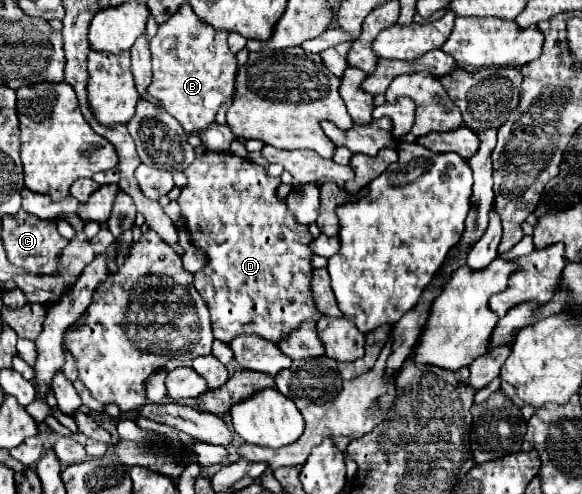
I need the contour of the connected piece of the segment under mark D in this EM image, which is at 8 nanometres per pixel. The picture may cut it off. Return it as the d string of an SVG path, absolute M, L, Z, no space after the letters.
M206 150L204 154L198 154L196 160L184 170L188 182L182 188L180 196L178 196L178 204L180 210L186 218L188 224L188 232L192 238L192 244L200 250L204 250L208 254L208 266L202 268L198 274L194 274L194 286L200 292L200 296L206 300L208 310L210 310L210 320L212 320L212 330L214 330L214 338L222 340L222 342L232 342L232 338L240 336L240 334L258 334L270 342L280 342L284 336L288 336L288 332L294 332L302 320L312 318L318 320L320 312L316 312L316 306L312 304L312 292L310 292L310 278L312 278L312 266L310 266L310 258L312 258L312 250L310 250L310 242L312 242L312 234L308 232L308 226L300 224L292 212L288 212L286 202L282 198L278 198L278 186L282 184L280 178L272 178L266 174L264 166L258 166L246 158L234 156L232 152L210 152Z

